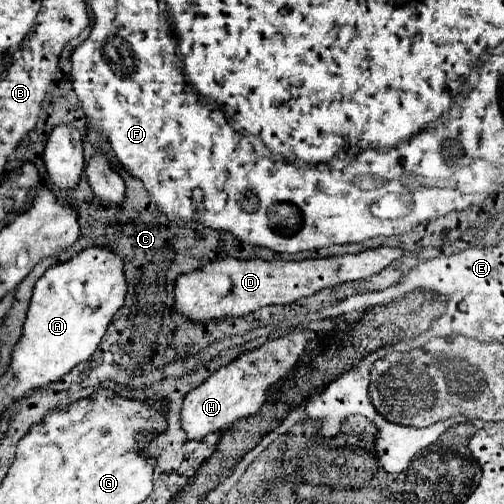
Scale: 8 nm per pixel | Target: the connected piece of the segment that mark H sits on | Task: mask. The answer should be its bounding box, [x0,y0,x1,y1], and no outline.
[182,331,308,439]

